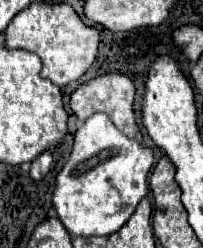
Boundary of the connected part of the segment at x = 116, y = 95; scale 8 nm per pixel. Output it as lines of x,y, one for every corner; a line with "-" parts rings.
108,73
108,75
100,75
84,85
80,85
72,97
70,97
70,107
72,111
76,113
78,121
86,121
90,115
102,111
106,113
114,125
126,135
126,137
132,137
136,141
140,141
140,129
136,125
136,119
134,119
134,109
132,109
132,103
134,103
134,83
122,75
122,73

